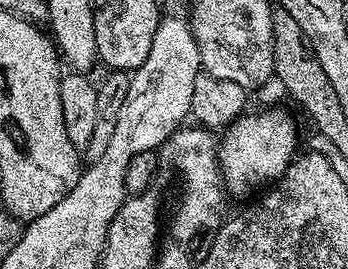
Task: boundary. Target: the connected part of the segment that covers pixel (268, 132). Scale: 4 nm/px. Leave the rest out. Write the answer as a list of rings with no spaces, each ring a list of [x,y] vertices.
[[[263,108],[258,111],[260,114],[244,113],[222,131],[217,142],[217,157],[221,182],[228,195],[236,194],[243,198],[258,186],[274,183],[286,172],[291,159],[296,157],[299,130],[294,120],[279,109],[283,108]]]

